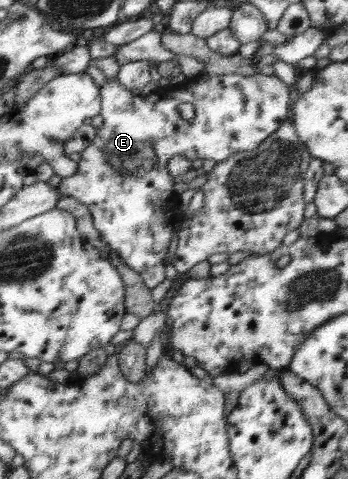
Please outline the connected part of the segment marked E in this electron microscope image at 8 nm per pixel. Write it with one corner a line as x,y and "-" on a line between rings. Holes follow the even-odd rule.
261,72
247,76
243,76
239,73
224,75
202,73
180,86
159,87
158,90
148,96
137,96
137,94
132,92
126,84
123,84
118,78
114,78
107,80
102,86
102,98
102,117
104,118
104,124
98,128
99,134
91,143
91,146
82,152
79,172
77,172
75,176
71,176
71,178
63,177
62,182
59,185
59,190
63,195
69,195
76,198
78,201
88,206
92,212
95,227
101,232
103,239
124,258
123,261
125,261
125,264
131,266
131,268
141,274
143,274
145,269
167,262
170,248
174,243
175,228
179,222
181,222
181,213
179,212
179,202
181,202
181,198
175,194
175,180
173,179
174,176
171,174
169,162
171,162
175,156
186,156
191,160
214,160
216,163
221,163
223,160
229,158
229,156
237,154
237,152
255,150
261,142
268,136
271,136
271,134
281,126
283,120
287,120
287,118
283,118
283,116
289,116
289,86
287,86
285,82
281,82
279,78
275,78
275,74
265,75
-
187,103
194,105
196,112
194,119
185,120
183,114
181,114
181,110
179,110
181,104

